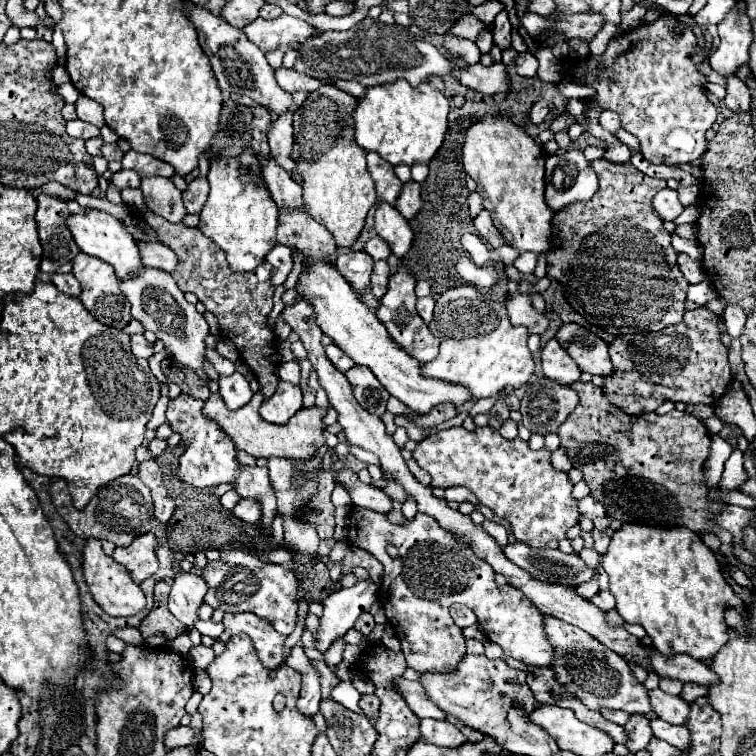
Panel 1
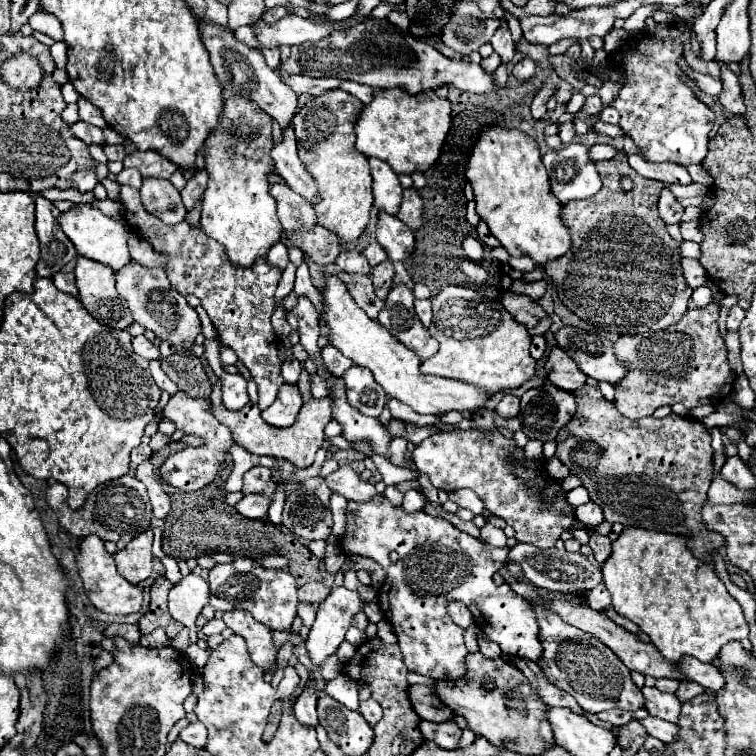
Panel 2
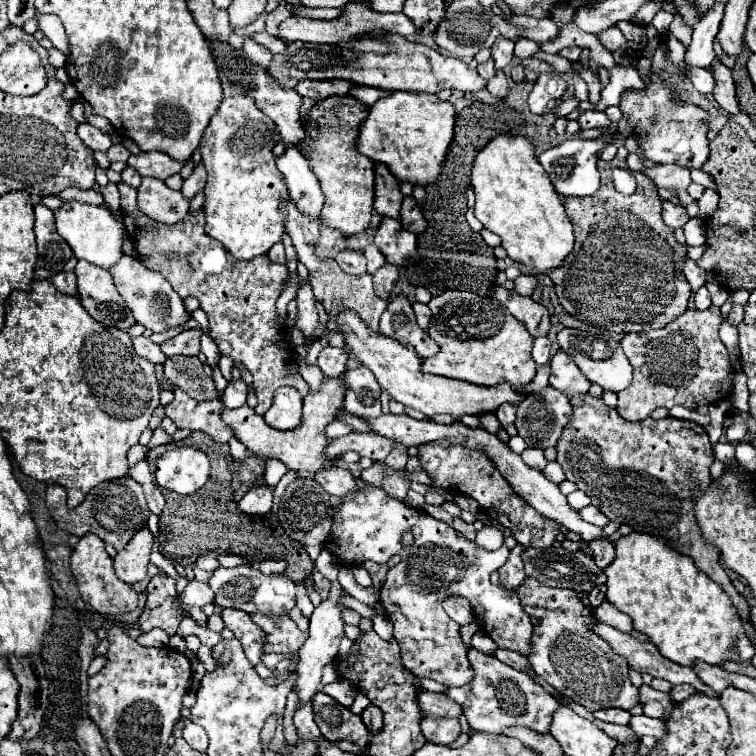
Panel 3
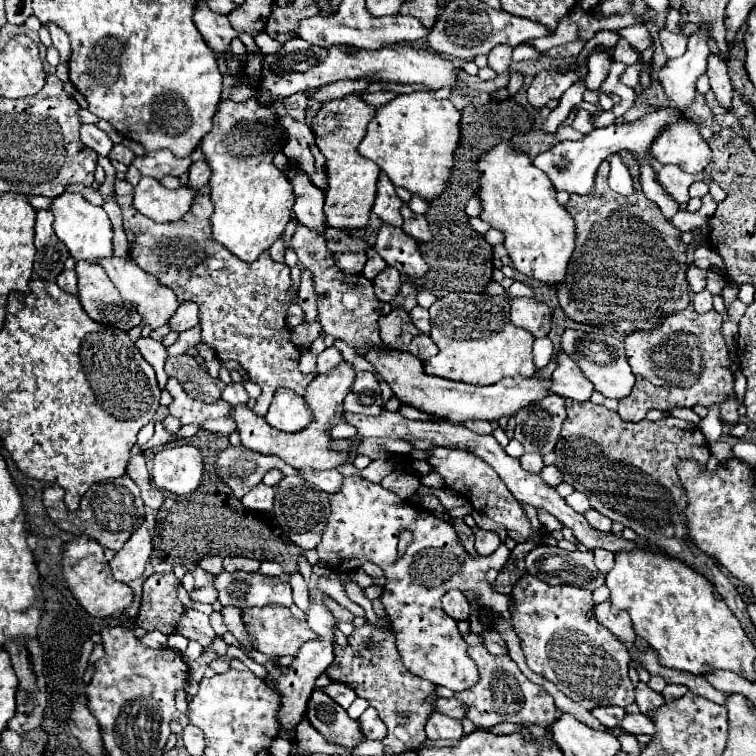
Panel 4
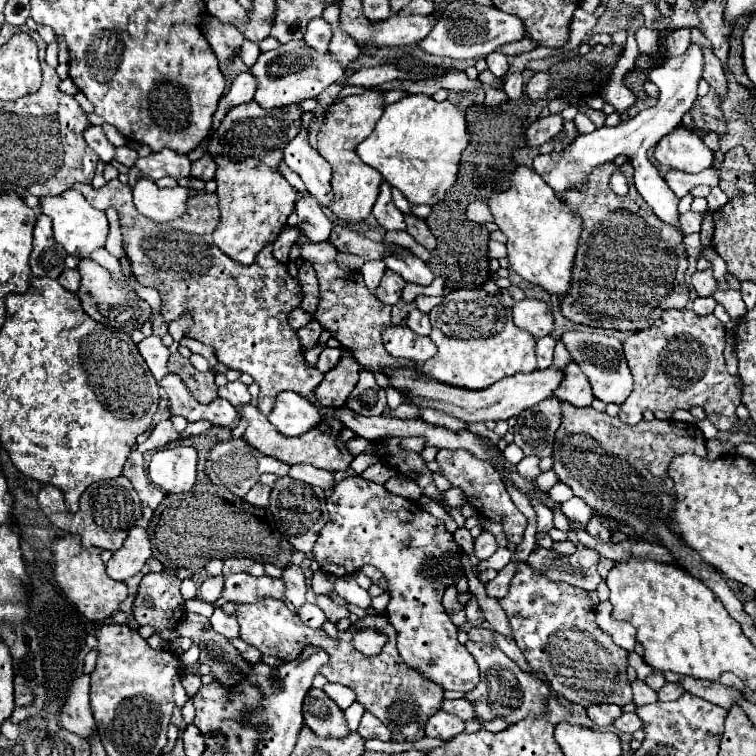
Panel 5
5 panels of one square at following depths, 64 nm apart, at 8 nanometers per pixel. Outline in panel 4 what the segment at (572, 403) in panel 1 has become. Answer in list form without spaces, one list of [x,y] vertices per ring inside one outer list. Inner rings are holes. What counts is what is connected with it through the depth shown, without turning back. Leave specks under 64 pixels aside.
[[[550,392],[540,400],[540,404],[532,404],[532,408],[520,408],[520,412],[516,412],[514,438],[522,442],[526,452],[548,454],[558,442],[566,416],[564,398]]]

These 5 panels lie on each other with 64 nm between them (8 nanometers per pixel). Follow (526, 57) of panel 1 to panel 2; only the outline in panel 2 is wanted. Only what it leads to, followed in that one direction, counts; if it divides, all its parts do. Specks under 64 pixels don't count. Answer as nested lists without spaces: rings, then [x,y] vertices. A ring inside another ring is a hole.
[[[526,56],[526,58],[522,58],[522,60],[514,66],[512,74],[514,74],[518,80],[528,80],[528,78],[532,78],[532,76],[536,74],[536,62]]]

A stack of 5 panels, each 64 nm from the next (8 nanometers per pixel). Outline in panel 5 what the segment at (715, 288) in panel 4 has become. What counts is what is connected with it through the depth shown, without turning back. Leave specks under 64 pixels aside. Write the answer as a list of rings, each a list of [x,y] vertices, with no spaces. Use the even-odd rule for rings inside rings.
[[[717,284],[717,290],[712,297],[716,298],[716,300],[726,308],[726,312],[730,314],[732,320],[740,320],[740,318],[746,314],[746,304],[744,304],[740,292],[734,292],[734,290],[722,290]]]

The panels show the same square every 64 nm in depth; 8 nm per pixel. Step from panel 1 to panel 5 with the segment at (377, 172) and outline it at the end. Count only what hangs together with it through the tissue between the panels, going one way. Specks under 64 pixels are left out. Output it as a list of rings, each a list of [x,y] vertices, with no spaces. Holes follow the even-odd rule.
[[[382,182],[380,186],[380,194],[378,200],[372,208],[372,214],[376,216],[376,220],[386,228],[386,230],[404,230],[404,216],[402,212],[394,206],[392,202],[392,186],[388,182]]]

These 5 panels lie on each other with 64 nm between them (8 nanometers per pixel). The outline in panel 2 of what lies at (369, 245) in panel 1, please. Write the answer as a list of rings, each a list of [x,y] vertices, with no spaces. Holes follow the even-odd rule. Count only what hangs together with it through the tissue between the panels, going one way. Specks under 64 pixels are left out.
[[[372,242],[370,246],[364,248],[364,256],[368,258],[368,262],[370,262],[372,266],[376,266],[376,264],[388,260],[388,254],[386,254],[386,252],[380,248],[380,244],[376,244],[376,242]]]

